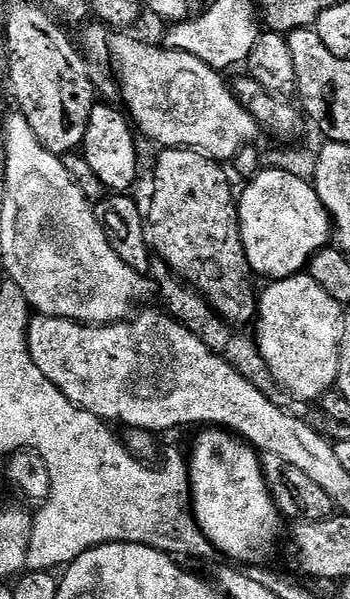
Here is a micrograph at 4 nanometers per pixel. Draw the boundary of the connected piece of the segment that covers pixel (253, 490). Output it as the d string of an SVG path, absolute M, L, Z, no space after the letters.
M207 428L200 434L203 435L196 440L195 447L192 448L191 454L189 453L189 473L191 510L201 532L220 555L225 554L237 562L243 562L242 564L255 564L260 560L267 560L263 558L270 556L271 541L282 532L283 518L279 515L278 504L275 503L276 495L267 484L260 451L226 428Z

